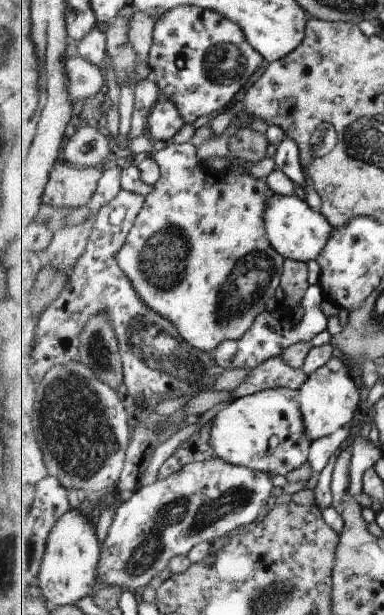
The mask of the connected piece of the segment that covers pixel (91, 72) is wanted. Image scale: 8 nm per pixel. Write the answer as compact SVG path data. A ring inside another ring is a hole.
M74 56L74 59L67 57L67 70L71 77L71 96L75 102L81 98L95 98L107 85L104 67L82 59L82 56Z

